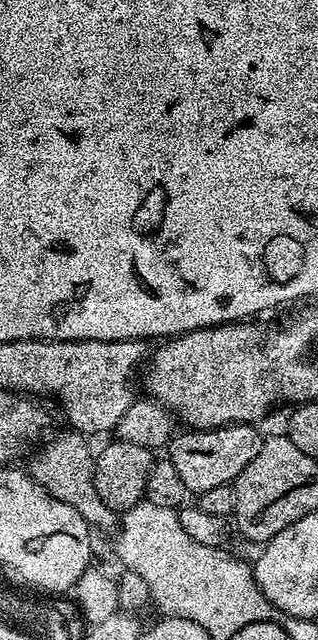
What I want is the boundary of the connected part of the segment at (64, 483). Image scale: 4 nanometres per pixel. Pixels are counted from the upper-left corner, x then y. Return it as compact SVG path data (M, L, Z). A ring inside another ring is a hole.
M66 429L63 435L55 439L47 438L37 448L34 456L31 454L28 474L52 497L72 505L80 517L90 524L91 528L113 532L119 526L119 512L108 509L104 501L100 501L100 493L96 493L96 481L94 480L95 448L90 448L87 436L78 434L73 429Z

